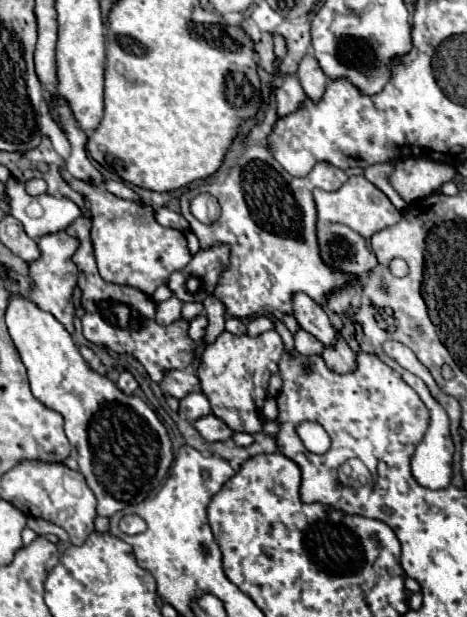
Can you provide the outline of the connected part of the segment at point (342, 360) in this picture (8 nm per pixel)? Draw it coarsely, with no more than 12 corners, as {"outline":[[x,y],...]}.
{"outline":[[336,330],[338,342],[322,358],[334,372],[354,370],[354,352]]}

